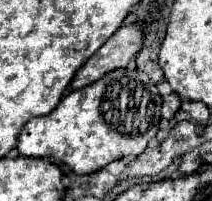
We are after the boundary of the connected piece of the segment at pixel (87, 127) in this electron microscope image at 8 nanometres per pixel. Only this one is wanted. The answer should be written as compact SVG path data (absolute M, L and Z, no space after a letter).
M135 66L121 68L105 74L101 80L93 82L93 86L69 92L51 114L29 120L19 134L17 150L21 156L61 162L69 166L75 174L91 174L123 156L139 156L147 148L147 144L155 138L159 130L159 120L161 120L161 96L157 92L157 86L151 84L149 76L137 70Z

